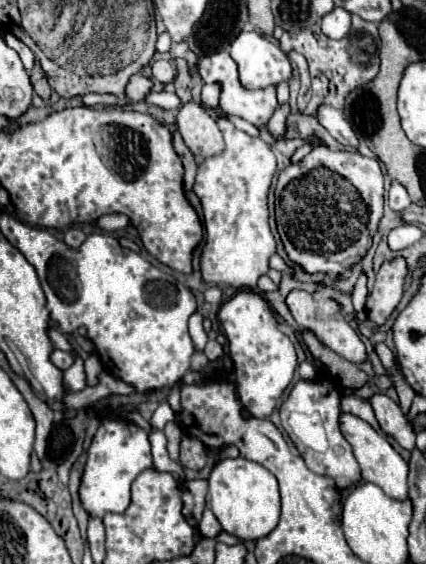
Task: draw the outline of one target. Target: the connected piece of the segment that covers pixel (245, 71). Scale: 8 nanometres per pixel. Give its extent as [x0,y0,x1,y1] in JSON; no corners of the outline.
[230,31,292,89]

